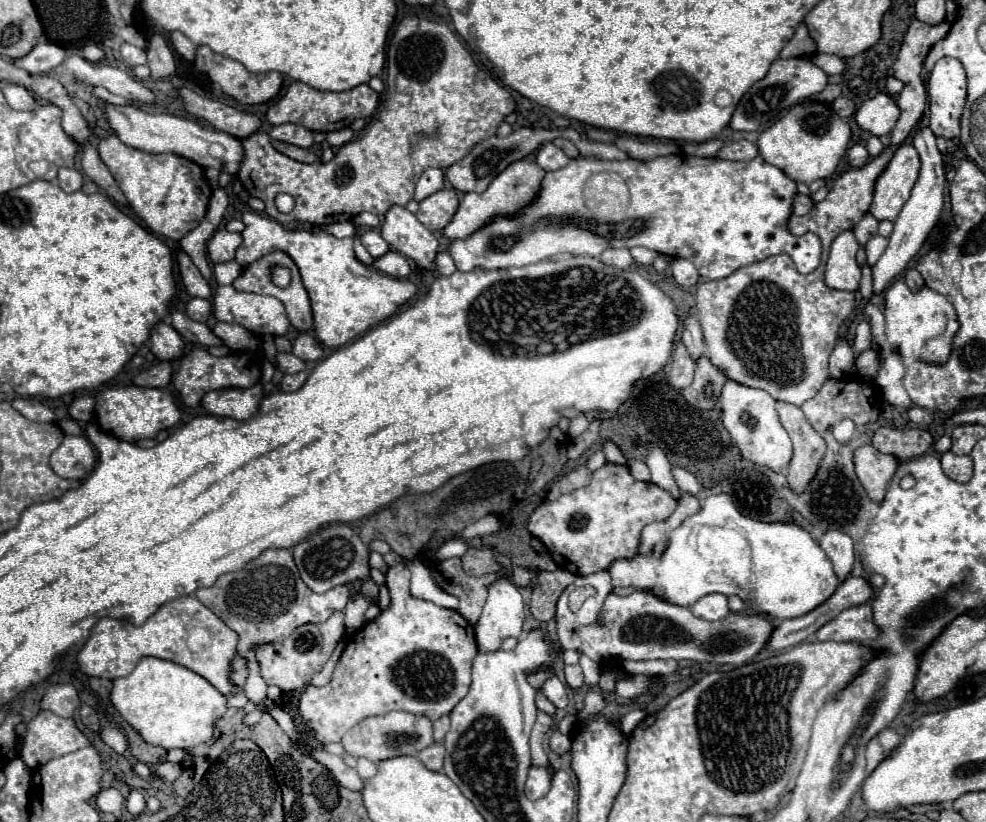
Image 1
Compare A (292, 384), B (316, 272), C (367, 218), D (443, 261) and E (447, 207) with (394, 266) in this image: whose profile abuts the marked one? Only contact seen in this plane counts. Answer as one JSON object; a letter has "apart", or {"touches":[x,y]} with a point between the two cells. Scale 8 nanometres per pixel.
{"A":"apart","B":{"touches":[388,274]},"C":"apart","D":"apart","E":"apart"}

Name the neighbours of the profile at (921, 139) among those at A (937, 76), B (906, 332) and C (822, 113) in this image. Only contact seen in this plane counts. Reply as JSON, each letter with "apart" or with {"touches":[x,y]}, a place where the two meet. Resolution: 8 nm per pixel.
{"A":{"touches":[931,130]},"B":{"touches":[891,282]},"C":"apart"}

